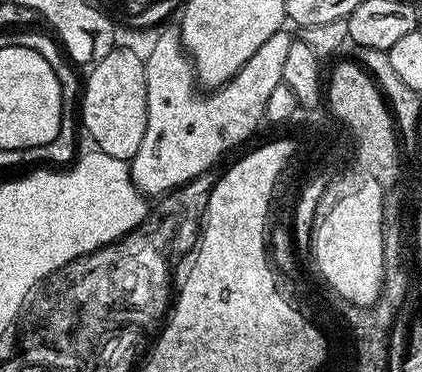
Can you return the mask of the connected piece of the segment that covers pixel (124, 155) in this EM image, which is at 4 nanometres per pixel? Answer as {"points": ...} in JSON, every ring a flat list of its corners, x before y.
{"points":[[116,47,111,54,96,62,88,77,85,77,85,88,81,93,81,125,87,128,89,136,95,140,94,148,105,155,113,155,113,159,121,159,130,163,137,155,137,147,141,147,141,139,145,139,145,123,147,122,147,80,145,79,145,61,133,51]]}

